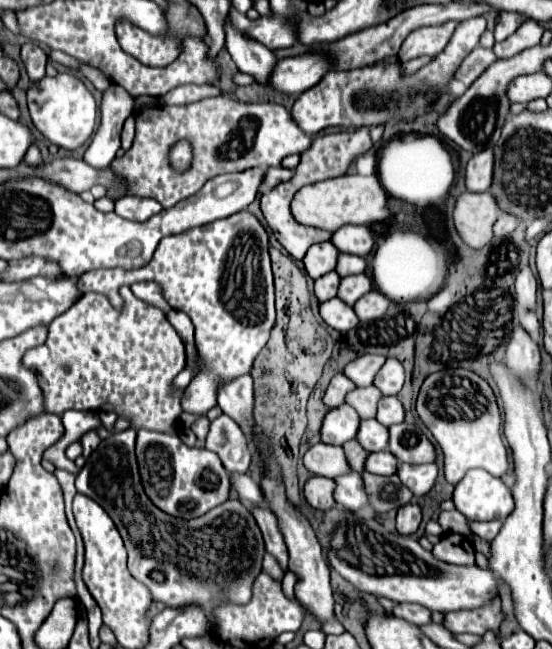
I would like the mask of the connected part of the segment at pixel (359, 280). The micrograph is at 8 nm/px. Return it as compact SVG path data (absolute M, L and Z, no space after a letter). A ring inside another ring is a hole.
M365 273L361 275L351 275L351 277L343 277L337 297L341 301L345 301L347 305L355 305L355 301L359 297L363 297L369 289L373 289L373 285L369 285L369 277Z

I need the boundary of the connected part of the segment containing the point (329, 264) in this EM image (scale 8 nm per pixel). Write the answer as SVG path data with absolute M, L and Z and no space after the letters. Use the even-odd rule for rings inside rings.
M331 241L311 245L309 251L303 257L307 275L311 279L317 279L317 277L333 271L335 265L337 265L337 255L339 255L339 251L337 251L337 247Z

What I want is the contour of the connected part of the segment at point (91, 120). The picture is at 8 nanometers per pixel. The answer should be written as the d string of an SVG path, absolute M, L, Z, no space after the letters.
M59 73L57 77L43 77L39 83L31 83L27 89L27 103L31 111L31 121L37 131L51 143L63 149L81 147L95 131L97 105L87 87L69 73Z

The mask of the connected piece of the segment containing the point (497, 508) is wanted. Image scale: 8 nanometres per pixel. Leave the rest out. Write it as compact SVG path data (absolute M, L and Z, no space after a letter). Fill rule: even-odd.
M471 469L465 473L455 485L453 503L469 521L505 519L513 511L511 489L483 469Z

